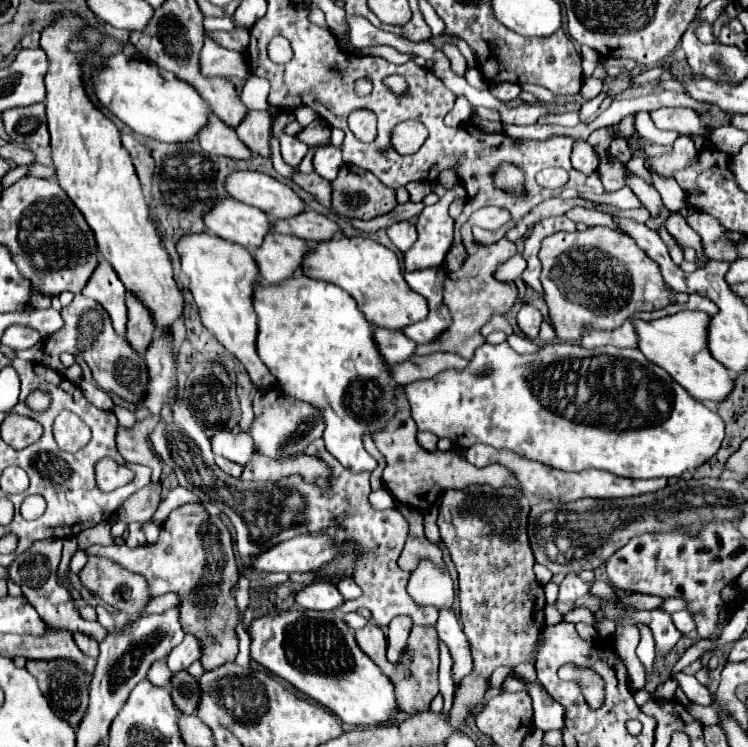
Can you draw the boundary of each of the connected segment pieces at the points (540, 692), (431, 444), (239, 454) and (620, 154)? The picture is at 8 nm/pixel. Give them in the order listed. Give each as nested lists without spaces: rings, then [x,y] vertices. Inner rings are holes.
[[[512,672],[512,678],[520,680],[526,686],[528,696],[532,698],[532,706],[534,706],[534,728],[540,730],[558,730],[562,726],[562,716],[564,716],[564,708],[552,700],[548,696],[548,692],[536,684],[534,680],[528,680],[526,676],[520,676],[516,672]]]
[[[418,432],[418,444],[426,450],[436,450],[436,442],[438,442],[438,436],[432,434],[432,432]]]
[[[222,430],[210,438],[210,444],[212,444],[214,456],[224,456],[230,462],[236,462],[240,466],[244,466],[248,460],[256,456],[254,444],[250,442],[250,436],[246,432]]]
[[[612,140],[612,144],[610,144],[610,156],[618,158],[622,164],[626,164],[626,162],[630,160],[630,154],[628,154],[628,150],[626,150],[626,142],[622,142],[622,140]]]

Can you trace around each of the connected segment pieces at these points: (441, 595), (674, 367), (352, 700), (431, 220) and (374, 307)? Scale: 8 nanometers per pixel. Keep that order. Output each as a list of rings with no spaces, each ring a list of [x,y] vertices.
[[[428,558],[420,560],[408,580],[408,592],[414,602],[432,604],[436,608],[452,608],[454,588],[446,564],[436,564]]]
[[[678,312],[660,320],[634,320],[632,326],[638,336],[638,350],[650,358],[652,364],[664,368],[680,386],[684,386],[696,400],[712,400],[720,402],[730,394],[732,378],[728,376],[728,370],[714,358],[710,358],[708,352],[708,320],[710,316],[706,312]]]
[[[316,610],[272,612],[254,618],[246,632],[252,638],[250,642],[252,660],[262,664],[272,674],[290,682],[296,690],[304,692],[318,704],[330,708],[342,722],[350,726],[376,726],[396,716],[398,704],[390,680],[378,670],[378,666],[374,666],[374,662],[370,662],[370,658],[366,658],[366,654],[362,654],[362,650],[358,650],[358,644],[354,642],[354,630],[344,624],[340,612],[316,612]]]
[[[444,204],[426,206],[416,222],[418,240],[404,254],[406,272],[442,266],[454,242],[454,220]]]
[[[342,236],[318,242],[306,252],[302,272],[306,276],[310,274],[312,278],[328,280],[346,290],[358,302],[358,310],[374,326],[388,330],[402,330],[410,322],[418,322],[428,314],[426,300],[406,286],[398,256],[372,238]]]

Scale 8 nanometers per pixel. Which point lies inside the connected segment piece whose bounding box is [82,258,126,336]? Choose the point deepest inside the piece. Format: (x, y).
(104, 286)

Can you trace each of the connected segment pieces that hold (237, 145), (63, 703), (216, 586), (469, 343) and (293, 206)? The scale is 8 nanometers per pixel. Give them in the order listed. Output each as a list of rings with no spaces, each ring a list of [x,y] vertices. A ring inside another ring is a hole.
[[[210,114],[208,124],[198,132],[198,144],[208,154],[230,156],[230,158],[250,158],[250,150],[238,140],[234,128],[226,126],[216,114]]]
[[[56,658],[56,660],[26,660],[26,670],[38,680],[38,686],[46,686],[46,698],[56,716],[66,720],[72,728],[80,724],[86,714],[86,694],[90,690],[90,676],[72,660]]]
[[[184,504],[170,512],[168,520],[160,526],[158,542],[138,548],[94,546],[94,554],[110,558],[122,568],[144,576],[152,596],[162,596],[166,592],[180,596],[180,624],[186,634],[198,638],[204,670],[214,670],[220,664],[234,662],[238,654],[236,626],[240,624],[234,590],[240,572],[232,550],[230,530],[218,516],[210,516],[200,504]],[[198,586],[202,588],[202,594],[190,594]]]
[[[470,226],[462,228],[462,238],[464,238],[464,244],[468,246],[466,262],[464,262],[462,270],[458,270],[458,274],[448,274],[448,278],[444,282],[444,304],[450,310],[452,324],[432,344],[418,344],[416,354],[420,354],[420,356],[434,354],[434,352],[452,352],[452,354],[458,354],[458,356],[470,360],[474,350],[484,344],[484,336],[480,334],[482,326],[490,320],[492,314],[506,314],[516,300],[516,286],[502,284],[494,278],[498,264],[516,254],[514,242],[502,238],[492,246],[478,246],[472,240]]]
[[[234,170],[226,176],[224,188],[232,198],[264,210],[272,220],[290,218],[300,214],[304,208],[304,202],[288,184],[282,184],[262,172]]]

